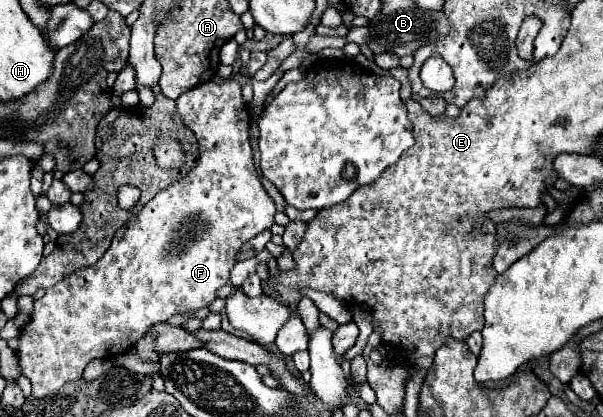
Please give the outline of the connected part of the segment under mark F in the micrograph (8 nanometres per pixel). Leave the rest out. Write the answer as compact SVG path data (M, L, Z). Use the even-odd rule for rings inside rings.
M236 80L200 84L184 92L176 100L176 108L184 124L198 138L198 166L156 194L138 216L132 216L118 234L114 234L112 246L94 266L76 270L46 290L40 300L34 300L34 312L20 332L20 346L16 350L22 374L32 382L34 398L58 392L66 382L80 380L90 360L114 358L128 352L154 324L168 322L174 314L196 312L210 306L216 300L216 292L230 282L230 270L236 264L236 254L242 244L274 224L276 206L264 190L252 162L248 138L250 110L242 100L240 84Z

